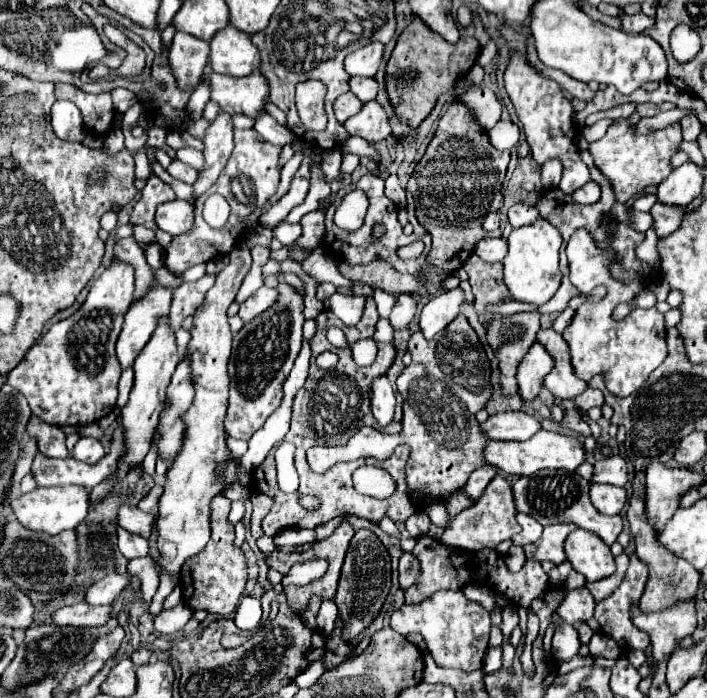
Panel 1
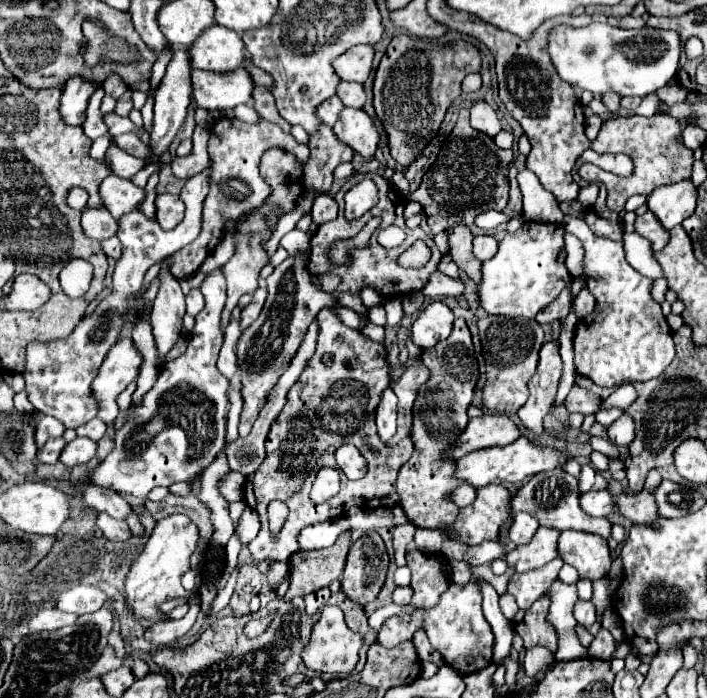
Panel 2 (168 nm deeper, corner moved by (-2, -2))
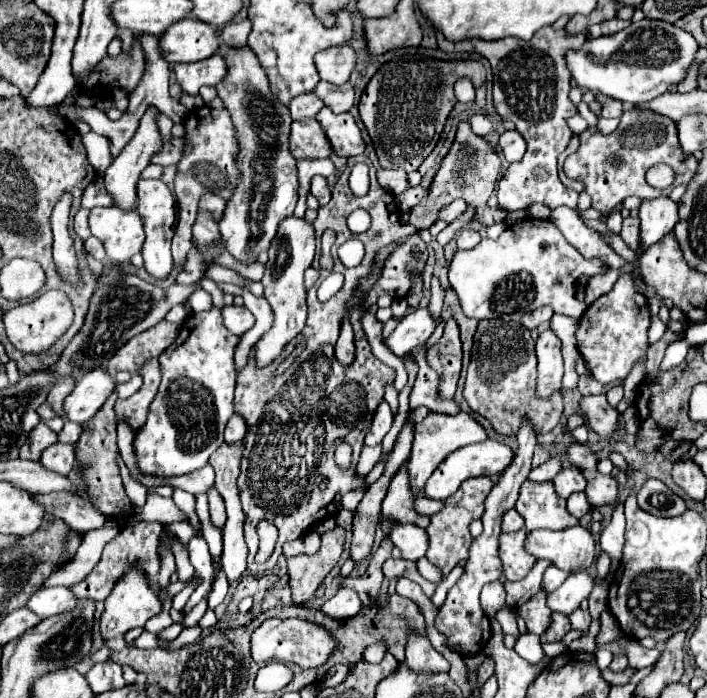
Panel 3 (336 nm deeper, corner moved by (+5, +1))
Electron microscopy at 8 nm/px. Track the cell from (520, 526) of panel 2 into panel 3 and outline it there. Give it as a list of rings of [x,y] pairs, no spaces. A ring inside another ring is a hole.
[[[512,508],[502,516],[502,532],[516,532],[524,528],[524,518]]]

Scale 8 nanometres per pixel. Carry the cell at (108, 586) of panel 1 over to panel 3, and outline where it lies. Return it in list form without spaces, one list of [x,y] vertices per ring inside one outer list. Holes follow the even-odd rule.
[[[56,586],[56,588],[44,588],[44,590],[36,590],[28,602],[26,608],[30,608],[36,616],[40,618],[48,618],[54,614],[62,614],[68,612],[76,606],[76,596],[70,592],[70,588],[64,586]]]

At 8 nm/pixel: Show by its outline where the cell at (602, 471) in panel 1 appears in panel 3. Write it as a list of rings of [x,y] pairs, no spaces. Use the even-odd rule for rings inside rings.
[[[568,466],[568,468],[560,470],[560,474],[556,474],[556,478],[552,478],[552,484],[556,486],[556,494],[560,498],[568,498],[570,494],[582,492],[586,488],[586,480],[576,466]]]

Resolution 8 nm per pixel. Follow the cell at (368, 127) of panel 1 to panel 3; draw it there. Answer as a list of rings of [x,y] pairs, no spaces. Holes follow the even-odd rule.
[[[324,106],[316,114],[316,120],[320,122],[334,154],[350,158],[364,152],[364,140],[360,136],[360,128],[356,126],[350,112],[334,114],[330,108]]]

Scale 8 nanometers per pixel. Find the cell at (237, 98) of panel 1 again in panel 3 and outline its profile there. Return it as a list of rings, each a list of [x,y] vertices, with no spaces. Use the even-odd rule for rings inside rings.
[[[212,54],[212,58],[192,62],[192,64],[176,64],[172,68],[178,84],[184,92],[196,96],[200,86],[216,86],[226,74],[226,62],[222,54]]]

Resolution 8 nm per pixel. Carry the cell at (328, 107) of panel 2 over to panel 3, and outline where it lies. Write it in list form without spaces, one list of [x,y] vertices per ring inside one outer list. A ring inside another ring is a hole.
[[[310,92],[310,94],[300,94],[300,96],[292,98],[290,112],[292,112],[294,120],[304,120],[304,118],[314,118],[322,106],[324,106],[324,102],[314,92]]]

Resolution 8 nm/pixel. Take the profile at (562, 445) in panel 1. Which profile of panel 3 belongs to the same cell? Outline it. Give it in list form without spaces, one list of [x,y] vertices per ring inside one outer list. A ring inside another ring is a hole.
[[[490,438],[484,440],[484,442],[480,442],[480,444],[464,446],[464,448],[456,450],[456,452],[452,452],[448,458],[444,458],[444,462],[432,472],[432,476],[426,482],[424,496],[428,496],[432,500],[446,500],[468,478],[476,478],[476,476],[498,476],[498,474],[502,474],[506,470],[508,462],[512,462],[512,456],[514,456],[514,452],[506,444],[490,440]]]

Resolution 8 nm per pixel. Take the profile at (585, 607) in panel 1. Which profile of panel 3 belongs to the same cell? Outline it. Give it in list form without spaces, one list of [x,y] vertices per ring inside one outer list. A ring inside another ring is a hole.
[[[576,610],[570,614],[570,624],[572,624],[572,630],[588,630],[592,618],[588,612],[582,612],[582,610]]]

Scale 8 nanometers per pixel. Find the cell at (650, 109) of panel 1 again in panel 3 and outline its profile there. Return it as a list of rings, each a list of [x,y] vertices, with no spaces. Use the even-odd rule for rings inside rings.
[[[596,92],[596,100],[602,104],[602,116],[604,118],[620,118],[622,116],[622,102],[604,96],[602,92]]]

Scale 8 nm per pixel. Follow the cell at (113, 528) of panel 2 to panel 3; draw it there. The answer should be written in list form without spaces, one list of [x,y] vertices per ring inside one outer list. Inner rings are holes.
[[[32,494],[32,498],[36,498],[36,502],[40,502],[48,514],[64,520],[72,530],[82,534],[104,526],[108,520],[108,516],[76,494]]]

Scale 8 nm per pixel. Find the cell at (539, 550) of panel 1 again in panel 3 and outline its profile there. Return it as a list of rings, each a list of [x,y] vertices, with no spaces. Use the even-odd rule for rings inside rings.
[[[524,528],[512,534],[500,534],[498,554],[504,564],[504,576],[512,582],[524,578],[532,568],[532,564],[536,562],[536,558],[524,550],[524,540],[526,540]]]

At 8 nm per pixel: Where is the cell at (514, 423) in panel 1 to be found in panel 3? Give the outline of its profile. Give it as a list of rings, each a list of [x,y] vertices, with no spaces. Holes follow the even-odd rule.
[[[458,412],[456,416],[446,416],[446,414],[428,414],[420,424],[416,424],[416,436],[414,436],[414,446],[412,446],[412,454],[408,458],[408,476],[410,476],[410,486],[414,490],[414,496],[418,496],[424,490],[426,480],[430,478],[430,474],[438,468],[438,464],[452,454],[454,450],[468,446],[468,444],[476,444],[476,442],[484,442],[486,440],[486,432],[484,428],[466,412]]]

